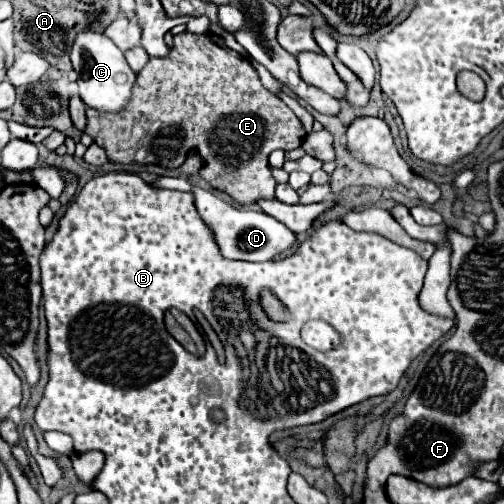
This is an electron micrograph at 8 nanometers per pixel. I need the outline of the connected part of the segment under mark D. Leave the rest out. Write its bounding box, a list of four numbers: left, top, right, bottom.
[153,178,295,262]

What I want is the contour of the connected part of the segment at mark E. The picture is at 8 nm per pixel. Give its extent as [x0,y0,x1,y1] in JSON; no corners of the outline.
[83,32,306,204]

